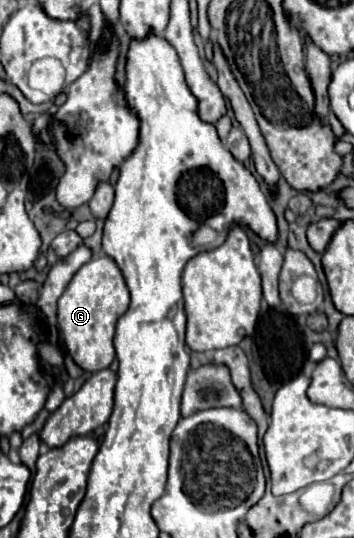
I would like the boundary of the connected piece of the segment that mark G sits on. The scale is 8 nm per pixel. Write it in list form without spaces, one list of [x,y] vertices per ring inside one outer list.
[[[110,256],[92,258],[74,274],[58,300],[58,326],[70,350],[70,356],[80,368],[84,368],[86,372],[98,372],[112,364],[116,356],[112,344],[114,328],[120,314],[128,310],[128,304],[130,294],[124,276]]]

